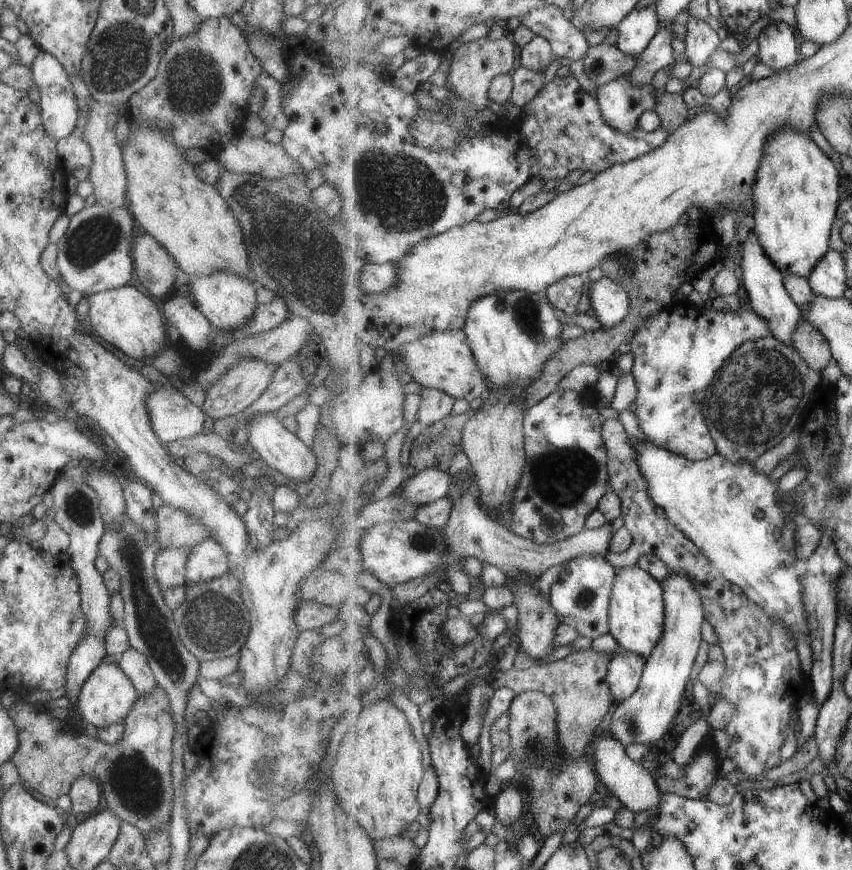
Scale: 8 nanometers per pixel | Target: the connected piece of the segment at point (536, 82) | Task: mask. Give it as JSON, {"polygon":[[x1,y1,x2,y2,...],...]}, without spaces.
{"polygon":[[521,65,514,70,511,80,513,80,513,90,511,90,509,103,523,109,541,92,545,84,545,74]]}

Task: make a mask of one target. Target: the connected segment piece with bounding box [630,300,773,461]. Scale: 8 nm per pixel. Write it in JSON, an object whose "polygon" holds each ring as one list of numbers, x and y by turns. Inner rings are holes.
{"polygon":[[679,300,672,301,663,310,647,318,630,343,630,352,635,357,632,373,639,385,637,400,631,404,630,409,639,416,646,440,693,461,704,460,717,454,717,443,706,418,707,391,710,384,743,343,770,336,773,336,773,332,769,322,752,308,740,307,731,311,716,309,714,305,710,309,699,306,694,308,689,306,688,301]]}

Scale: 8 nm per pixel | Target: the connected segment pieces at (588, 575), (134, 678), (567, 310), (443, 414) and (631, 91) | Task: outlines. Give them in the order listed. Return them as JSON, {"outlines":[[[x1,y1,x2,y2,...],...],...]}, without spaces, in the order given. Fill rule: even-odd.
{"outlines":[[[584,553,565,563,549,595,561,622,592,640,610,631,610,603,618,572,605,555]],[[128,647,116,661,118,668,129,678,138,697,146,696,156,688,155,678,145,658,137,650]],[[580,274,569,275,559,278,547,287,545,296,563,313,573,316,579,310,579,302,583,298,583,276]],[[424,387,419,395,420,407,416,417,422,427,431,426,453,416,453,407,457,402,454,396,431,387]],[[628,75,598,87,596,97,602,107,603,118,615,130,621,130,625,134,637,130,639,118,647,110,655,110,657,104,655,86,635,86]]]}

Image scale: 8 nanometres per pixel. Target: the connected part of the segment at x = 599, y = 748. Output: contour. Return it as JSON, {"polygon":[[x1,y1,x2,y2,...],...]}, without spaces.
{"polygon":[[599,736,593,739,590,749,593,750,594,766,600,777,600,782,607,787,622,802,624,807,630,810,649,810,653,811,651,820,656,817,658,807,661,805,662,794,657,784,657,776,653,771,643,768,640,761,635,762,627,756,625,746,619,741,607,736]]}

